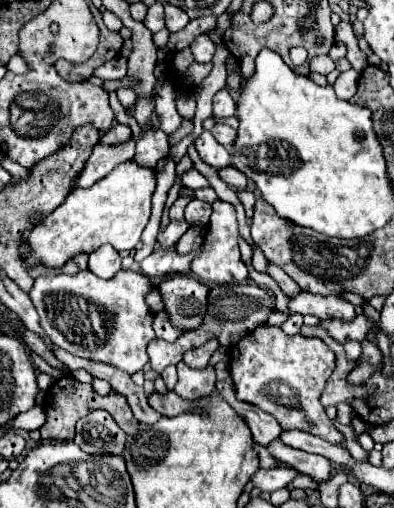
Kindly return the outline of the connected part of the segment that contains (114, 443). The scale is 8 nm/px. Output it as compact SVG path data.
M93 411L77 423L73 441L91 455L121 455L127 435L105 411Z

